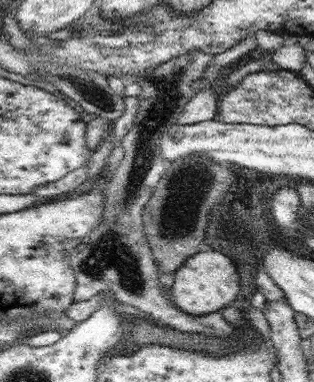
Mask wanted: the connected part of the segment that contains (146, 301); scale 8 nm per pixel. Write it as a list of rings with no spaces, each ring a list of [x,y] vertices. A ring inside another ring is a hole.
[[[191,51],[133,75],[133,80],[141,86],[141,93],[136,96],[138,107],[134,125],[121,143],[125,151],[124,158],[117,170],[109,174],[109,182],[103,191],[100,223],[91,229],[86,241],[77,246],[71,256],[76,273],[73,301],[89,300],[103,290],[111,289],[121,304],[134,306],[155,320],[173,326],[175,330],[229,338],[235,334],[235,328],[220,311],[193,316],[175,306],[168,284],[162,281],[162,272],[153,259],[142,217],[145,205],[165,171],[167,160],[161,155],[161,138],[170,126],[177,123],[195,92],[191,84],[201,78],[213,57],[213,53]]]

